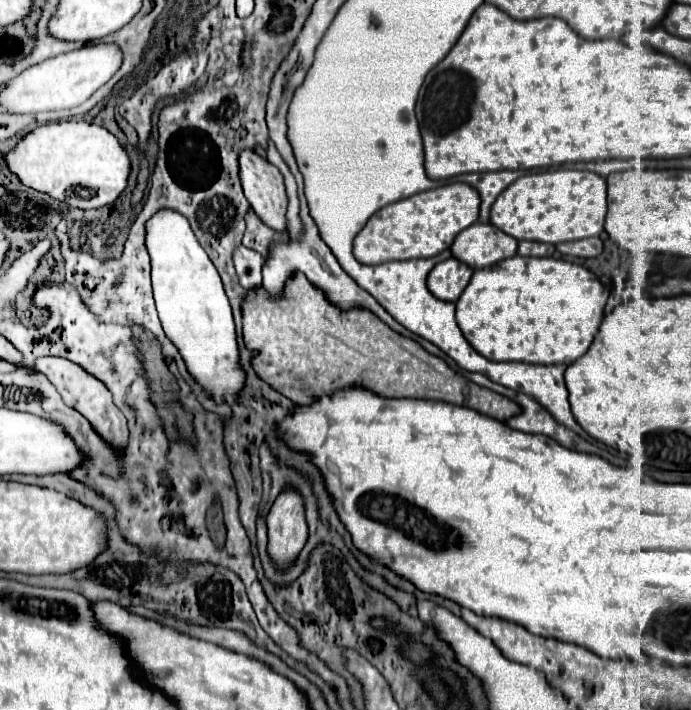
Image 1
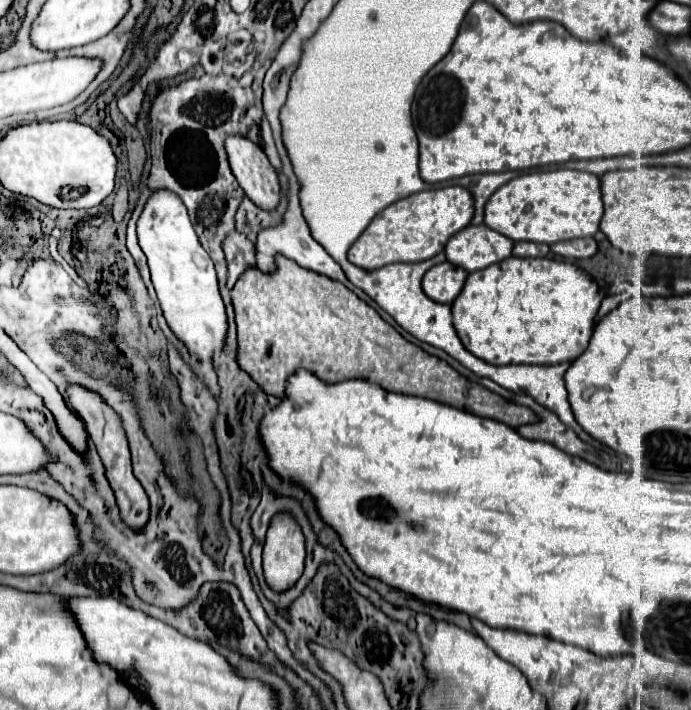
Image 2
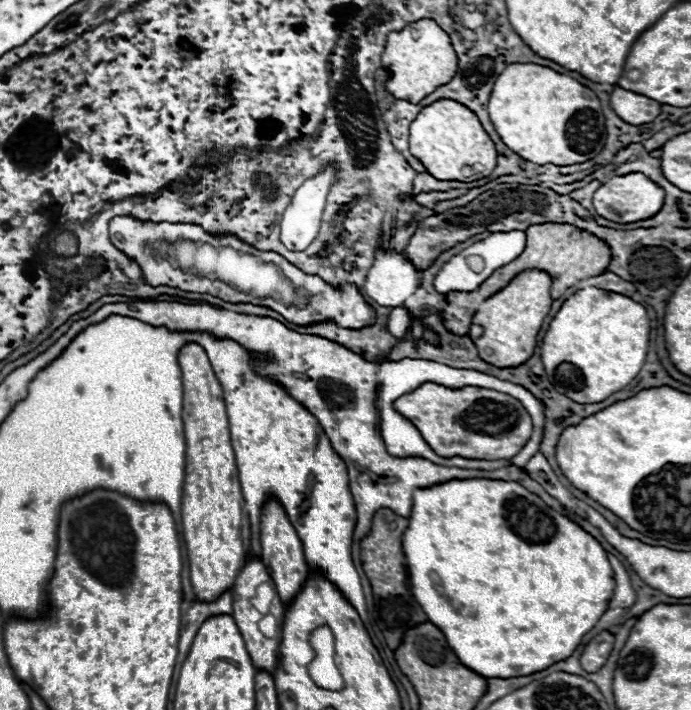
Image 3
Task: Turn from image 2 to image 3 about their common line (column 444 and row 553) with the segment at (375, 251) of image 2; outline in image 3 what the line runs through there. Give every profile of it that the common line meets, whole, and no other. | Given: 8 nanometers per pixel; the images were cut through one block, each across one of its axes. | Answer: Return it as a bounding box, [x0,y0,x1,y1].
[178,342,250,600]

